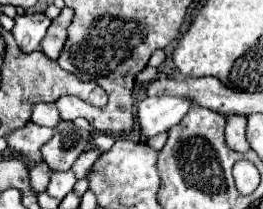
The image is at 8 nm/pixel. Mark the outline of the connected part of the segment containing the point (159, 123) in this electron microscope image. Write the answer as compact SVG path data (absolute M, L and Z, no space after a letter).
M172 96L144 98L142 102L138 102L138 110L136 110L142 136L150 138L170 130L184 118L190 106L192 102L186 98L172 98Z

